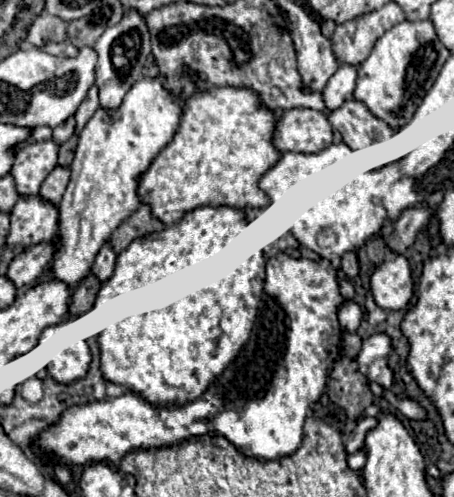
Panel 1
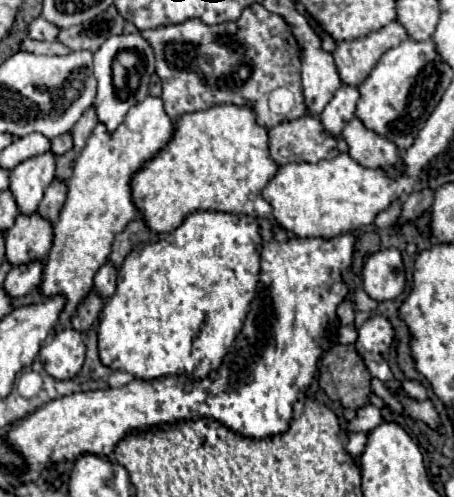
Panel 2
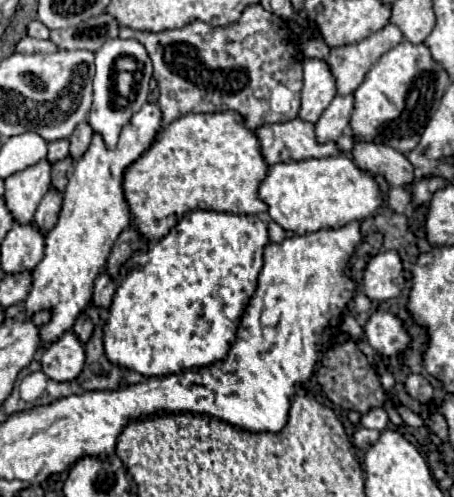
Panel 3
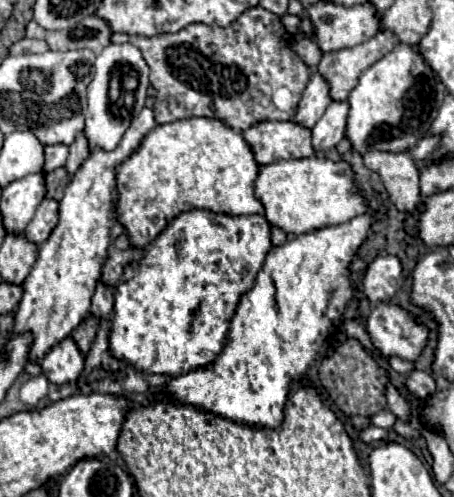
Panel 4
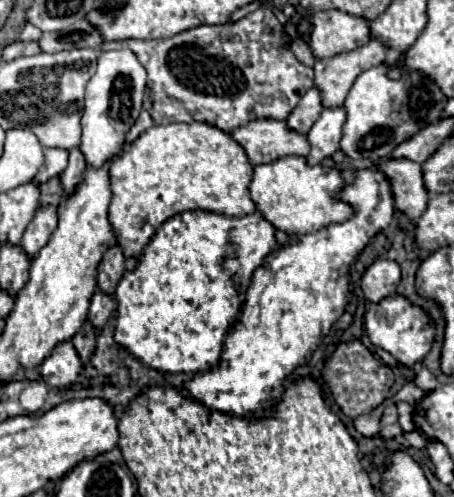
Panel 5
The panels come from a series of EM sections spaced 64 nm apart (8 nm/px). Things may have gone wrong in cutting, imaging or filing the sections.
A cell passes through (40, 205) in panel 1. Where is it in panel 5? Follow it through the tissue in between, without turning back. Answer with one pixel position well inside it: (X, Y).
(14, 264)

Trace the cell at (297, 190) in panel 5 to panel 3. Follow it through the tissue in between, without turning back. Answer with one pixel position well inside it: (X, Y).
(308, 196)

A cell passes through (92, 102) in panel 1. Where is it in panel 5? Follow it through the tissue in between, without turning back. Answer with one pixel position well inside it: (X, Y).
(73, 176)

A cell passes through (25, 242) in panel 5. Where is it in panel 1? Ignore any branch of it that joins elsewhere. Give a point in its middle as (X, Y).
(52, 189)

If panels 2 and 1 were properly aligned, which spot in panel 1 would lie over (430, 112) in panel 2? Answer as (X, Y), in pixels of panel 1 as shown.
(423, 100)

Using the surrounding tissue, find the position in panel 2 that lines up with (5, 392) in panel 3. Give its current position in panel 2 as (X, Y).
(5, 392)

